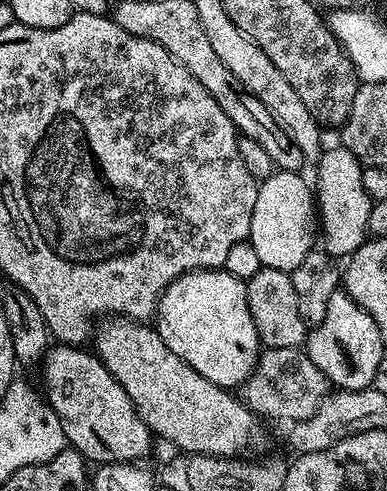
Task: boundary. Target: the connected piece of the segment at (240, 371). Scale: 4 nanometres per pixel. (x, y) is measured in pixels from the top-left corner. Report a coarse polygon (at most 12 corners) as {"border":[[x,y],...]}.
{"border":[[224,268],[169,283],[153,328],[234,390],[259,361],[246,284]]}

